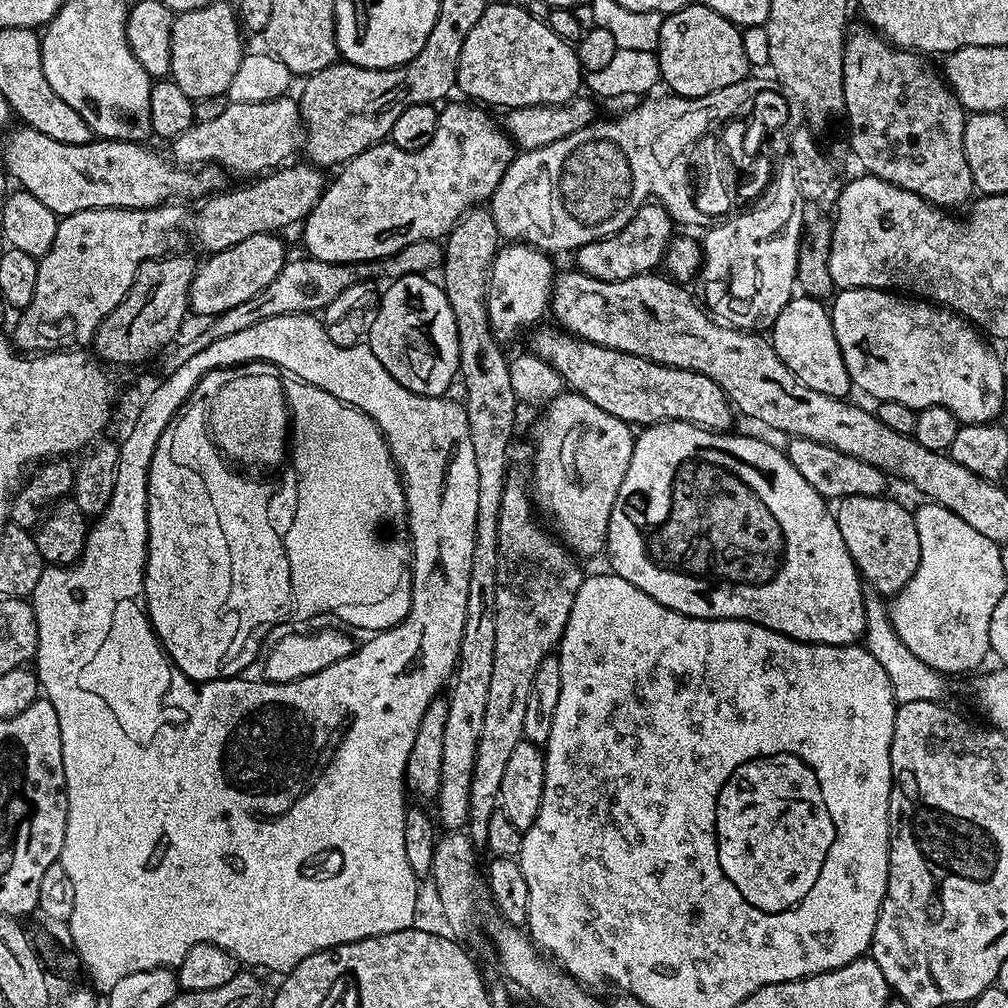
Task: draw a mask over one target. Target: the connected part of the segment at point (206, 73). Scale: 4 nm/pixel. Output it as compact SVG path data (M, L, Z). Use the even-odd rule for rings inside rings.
M211 2L201 9L177 15L173 19L170 34L170 79L182 86L193 102L211 102L223 97L246 53L240 36L242 29L231 3Z

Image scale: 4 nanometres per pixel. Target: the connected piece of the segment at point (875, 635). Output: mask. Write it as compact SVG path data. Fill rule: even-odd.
M861 581L864 634L862 642L864 647L874 658L881 663L890 680L891 690L899 705L914 701L934 701L938 702L946 697L947 680L941 673L934 671L930 666L926 666L920 658L915 657L894 630L893 624L889 620L887 601L878 590L874 589L870 583Z

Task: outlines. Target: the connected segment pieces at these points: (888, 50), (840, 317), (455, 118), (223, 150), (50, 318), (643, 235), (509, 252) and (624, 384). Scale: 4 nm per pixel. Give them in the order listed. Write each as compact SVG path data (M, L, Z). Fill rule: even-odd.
M867 26L859 27L853 27L844 38L842 112L843 115L848 115L848 144L852 147L857 162L864 167L861 169L869 176L877 176L902 190L918 194L938 208L963 209L974 196L970 165L966 162L964 149L964 107L948 87L937 65L935 68L928 61L931 59L925 58L919 52L896 48L879 32Z
M842 288L835 293L837 296L830 303L830 315L834 326L834 338L838 338L838 346L842 350L842 358L846 362L846 370L850 374L853 385L861 388L868 396L873 396L873 401L889 400L890 402L902 402L902 406L910 406L914 409L929 408L930 406L946 406L950 414L954 414L960 420L961 425L966 424L990 424L999 421L1000 411L1004 408L1004 388L1006 381L1002 378L1002 366L999 355L988 349L989 341L982 338L981 333L973 325L969 324L963 316L923 298L909 298L904 294L897 294L892 290L883 288Z
M463 102L464 104L452 103L445 103L439 109L438 130L434 130L434 138L430 138L430 142L426 142L426 146L422 146L422 150L402 150L398 146L391 144L391 142L373 144L372 147L367 148L362 154L358 154L355 158L349 160L347 164L343 165L337 171L340 173L333 180L331 177L330 183L320 193L318 202L302 221L302 229L304 228L304 248L308 251L305 253L311 259L330 262L331 264L350 264L353 266L369 262L379 262L385 256L393 256L398 250L402 250L419 240L439 241L441 238L447 237L454 225L462 218L462 214L466 214L471 208L491 201L494 190L498 190L498 182L502 182L502 174L506 174L510 162L518 155L518 149L513 144L512 139L508 137L507 132L498 123L497 117L495 120L488 113L491 111L485 110L483 107L477 106L472 102Z
M291 95L270 101L229 103L218 118L194 123L190 130L171 141L171 159L180 166L214 164L232 174L264 174L281 167L295 148L297 151L301 128L300 105Z
M165 202L157 208L91 208L63 217L57 223L54 242L50 250L38 260L38 282L30 306L19 313L16 329L10 339L24 354L59 352L84 346L96 335L98 326L126 298L130 286L136 281L140 264L159 260L169 251L172 239L184 224L184 208L180 202Z
M649 202L639 208L613 236L604 240L595 240L577 248L574 253L575 267L586 273L590 278L598 278L602 282L622 282L626 278L641 276L661 267L668 245L674 239L674 221L672 215L662 205Z
M508 242L497 251L492 259L492 274L488 277L488 322L492 327L492 335L497 341L512 340L520 331L531 329L539 325L540 320L550 308L552 298L552 272L553 257L549 253L541 252L538 248L531 248L528 244L519 242Z
M544 327L531 329L530 352L560 374L571 391L590 398L590 402L602 406L606 414L614 414L614 418L622 418L633 426L681 420L709 428L712 432L727 432L733 427L734 409L727 394L713 380L706 378L706 374L655 364L641 356L586 342L559 327Z

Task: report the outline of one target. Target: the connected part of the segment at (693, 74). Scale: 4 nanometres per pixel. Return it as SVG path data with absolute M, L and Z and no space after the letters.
M686 6L677 12L667 13L661 22L661 36L658 47L660 75L663 83L669 84L677 96L705 96L722 86L734 86L734 82L749 75L750 67L743 49L744 37L737 25L731 24L726 17L706 6Z

